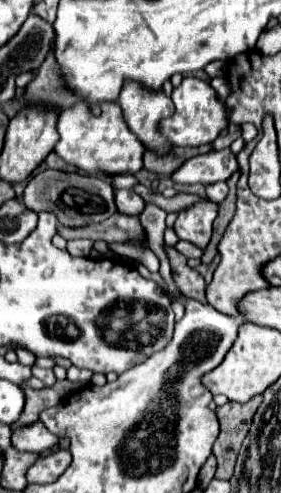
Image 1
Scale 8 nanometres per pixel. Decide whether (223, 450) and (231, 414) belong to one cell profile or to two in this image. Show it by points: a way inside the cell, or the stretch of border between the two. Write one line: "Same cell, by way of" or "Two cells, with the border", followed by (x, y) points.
Same cell, by way of (230, 432)

